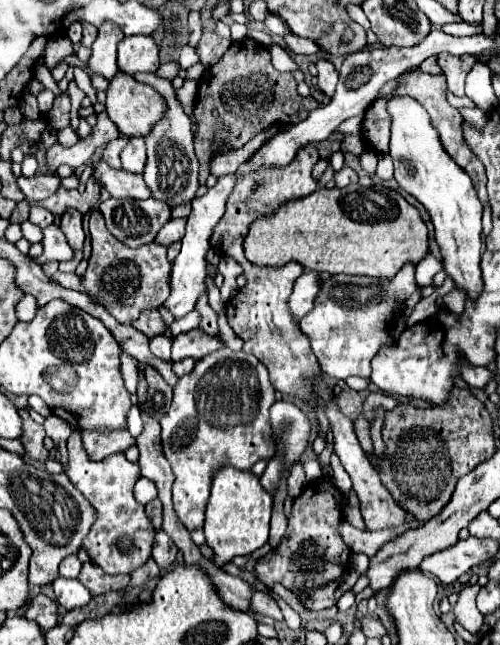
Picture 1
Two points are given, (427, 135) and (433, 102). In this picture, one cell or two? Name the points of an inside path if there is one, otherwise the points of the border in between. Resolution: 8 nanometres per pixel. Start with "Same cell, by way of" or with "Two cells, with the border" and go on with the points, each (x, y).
Two cells, with the border (393, 96), (413, 97), (428, 111), (432, 125), (438, 131), (444, 149), (470, 176), (478, 197)

